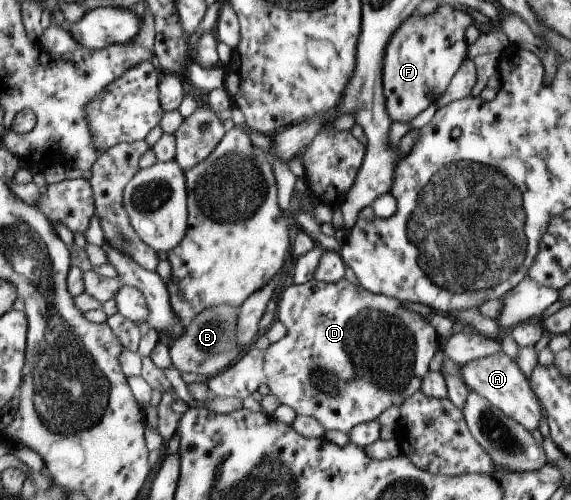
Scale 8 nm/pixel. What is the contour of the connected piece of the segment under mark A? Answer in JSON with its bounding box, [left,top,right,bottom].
[459,350,542,432]

